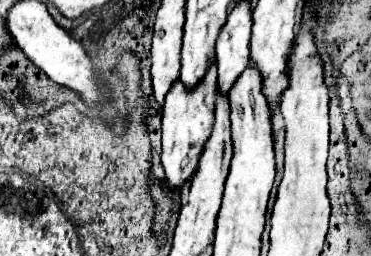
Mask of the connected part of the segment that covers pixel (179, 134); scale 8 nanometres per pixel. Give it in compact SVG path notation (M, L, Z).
M212 62L208 66L208 72L204 74L204 78L194 86L188 88L184 86L180 80L176 80L172 84L172 88L168 90L166 98L164 98L164 108L162 108L162 166L166 172L166 182L170 188L178 190L182 188L182 184L194 174L196 164L198 164L198 156L204 148L204 142L208 140L208 132L212 128L212 108L214 108L214 90L216 90L216 64Z

